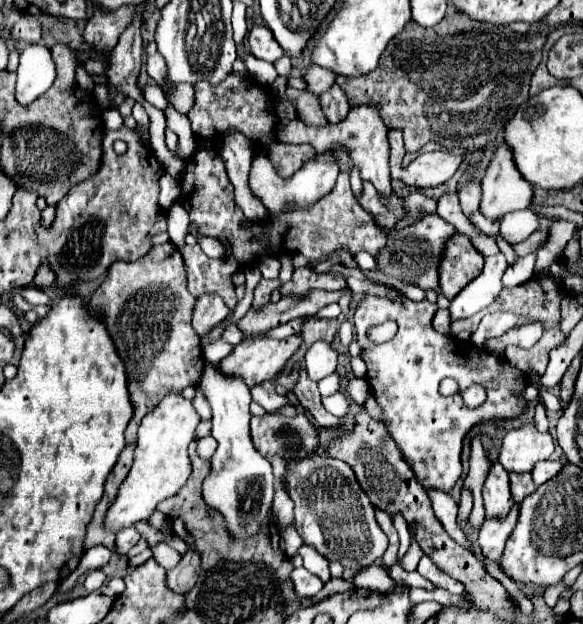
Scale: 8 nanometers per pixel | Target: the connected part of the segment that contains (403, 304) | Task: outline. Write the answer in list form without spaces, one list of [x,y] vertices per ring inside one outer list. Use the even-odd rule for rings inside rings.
[[[366,294],[354,312],[356,340],[362,346],[362,360],[368,368],[366,382],[370,384],[372,396],[382,410],[382,422],[386,424],[392,440],[400,448],[408,466],[414,470],[416,478],[422,482],[424,490],[450,492],[458,478],[462,476],[462,440],[480,422],[488,420],[514,420],[520,418],[528,402],[518,398],[516,392],[524,392],[528,386],[526,374],[518,374],[504,358],[478,350],[472,342],[462,342],[448,334],[438,334],[432,328],[432,318],[438,304],[426,298],[414,302],[406,296],[396,300],[388,296]],[[394,320],[398,324],[396,336],[386,344],[372,344],[366,336],[368,328]],[[444,378],[454,378],[460,390],[472,384],[484,384],[488,390],[488,400],[476,408],[466,408],[460,394],[442,396],[438,386]]]

